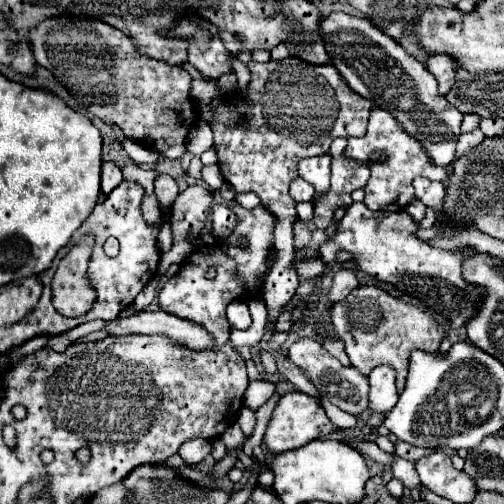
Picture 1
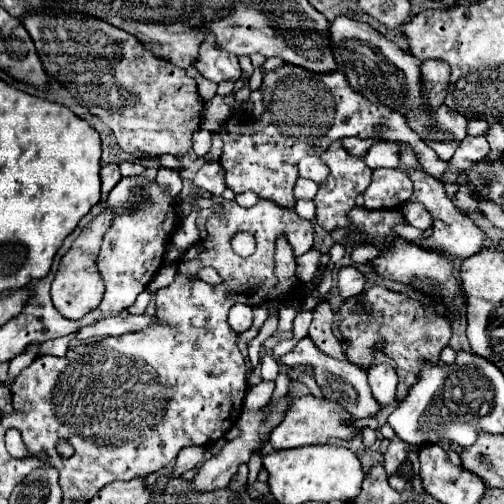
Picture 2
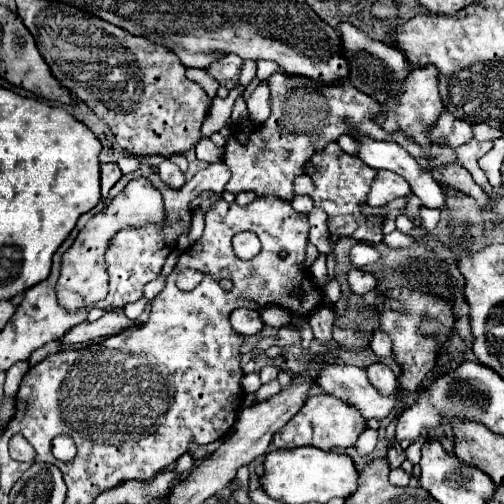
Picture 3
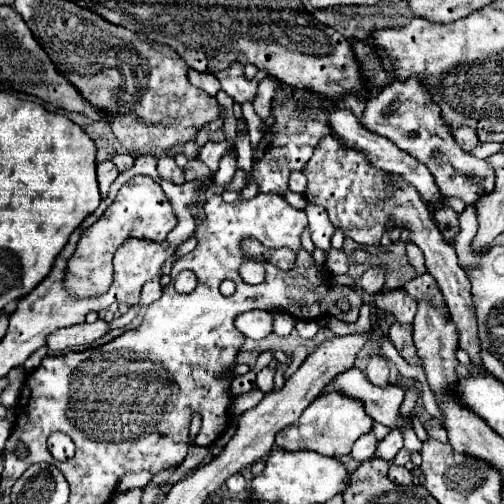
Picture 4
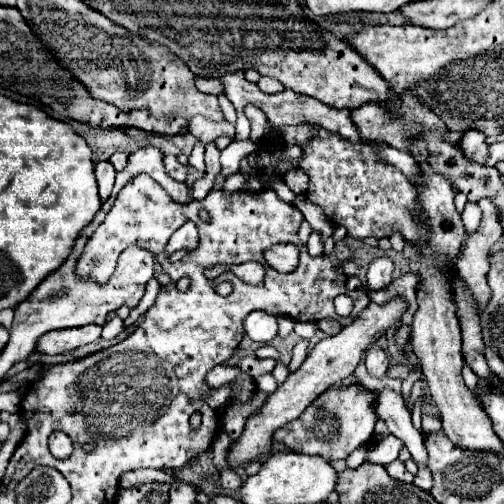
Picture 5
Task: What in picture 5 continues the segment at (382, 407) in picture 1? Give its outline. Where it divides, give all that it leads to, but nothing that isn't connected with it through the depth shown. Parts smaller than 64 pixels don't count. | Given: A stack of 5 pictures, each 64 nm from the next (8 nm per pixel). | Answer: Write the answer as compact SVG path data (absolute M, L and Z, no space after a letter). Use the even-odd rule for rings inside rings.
M376 346L368 350L364 364L366 364L366 368L368 368L368 374L372 374L374 378L382 378L382 376L386 376L388 366L390 366L386 352L384 352L382 348L376 348Z

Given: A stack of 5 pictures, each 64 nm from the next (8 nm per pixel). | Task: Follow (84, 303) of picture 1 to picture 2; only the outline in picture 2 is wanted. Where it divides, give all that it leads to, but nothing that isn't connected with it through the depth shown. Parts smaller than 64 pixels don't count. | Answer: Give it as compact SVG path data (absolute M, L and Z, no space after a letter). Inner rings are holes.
M106 210L104 214L96 216L82 230L82 234L74 240L70 250L62 256L60 268L58 268L58 272L54 276L54 282L52 282L52 302L60 310L60 314L70 318L70 320L80 320L84 314L94 310L94 306L98 304L98 300L104 294L104 284L100 280L100 274L96 272L96 256L100 252L100 242L102 242L104 232L108 230L110 220L112 220L112 210Z

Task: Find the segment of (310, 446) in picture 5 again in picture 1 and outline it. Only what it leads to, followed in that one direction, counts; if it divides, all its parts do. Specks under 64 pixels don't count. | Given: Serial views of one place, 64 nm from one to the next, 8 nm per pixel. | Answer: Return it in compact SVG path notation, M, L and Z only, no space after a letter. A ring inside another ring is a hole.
M286 392L280 396L270 420L268 420L268 428L264 434L264 446L268 452L272 454L280 454L280 452L288 452L294 448L300 448L302 444L318 438L318 434L328 434L332 432L336 426L328 420L324 408L320 406L320 402L304 392Z

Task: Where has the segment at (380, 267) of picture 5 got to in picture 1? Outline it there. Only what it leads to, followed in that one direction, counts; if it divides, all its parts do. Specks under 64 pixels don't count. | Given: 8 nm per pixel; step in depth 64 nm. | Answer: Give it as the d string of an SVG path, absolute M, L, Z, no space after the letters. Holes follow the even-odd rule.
M340 270L334 274L332 278L332 286L328 290L328 300L330 302L336 302L336 300L344 300L344 296L348 296L348 292L352 288L358 286L358 278L356 278L356 272L354 270Z

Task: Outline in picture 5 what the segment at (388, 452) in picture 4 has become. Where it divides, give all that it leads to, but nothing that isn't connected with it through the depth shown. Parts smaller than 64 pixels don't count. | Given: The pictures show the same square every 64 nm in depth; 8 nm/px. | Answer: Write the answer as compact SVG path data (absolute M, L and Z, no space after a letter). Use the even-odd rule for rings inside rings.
M386 436L378 444L374 444L366 456L366 462L376 462L376 464L390 464L396 460L396 454L404 448L404 444L396 436Z

